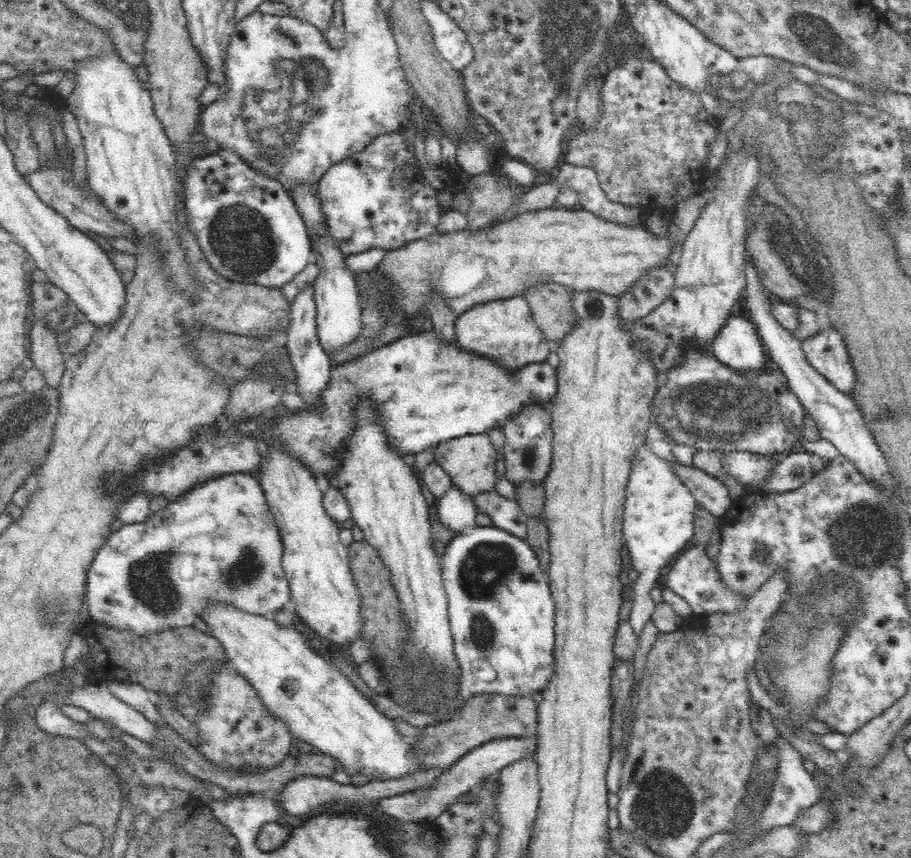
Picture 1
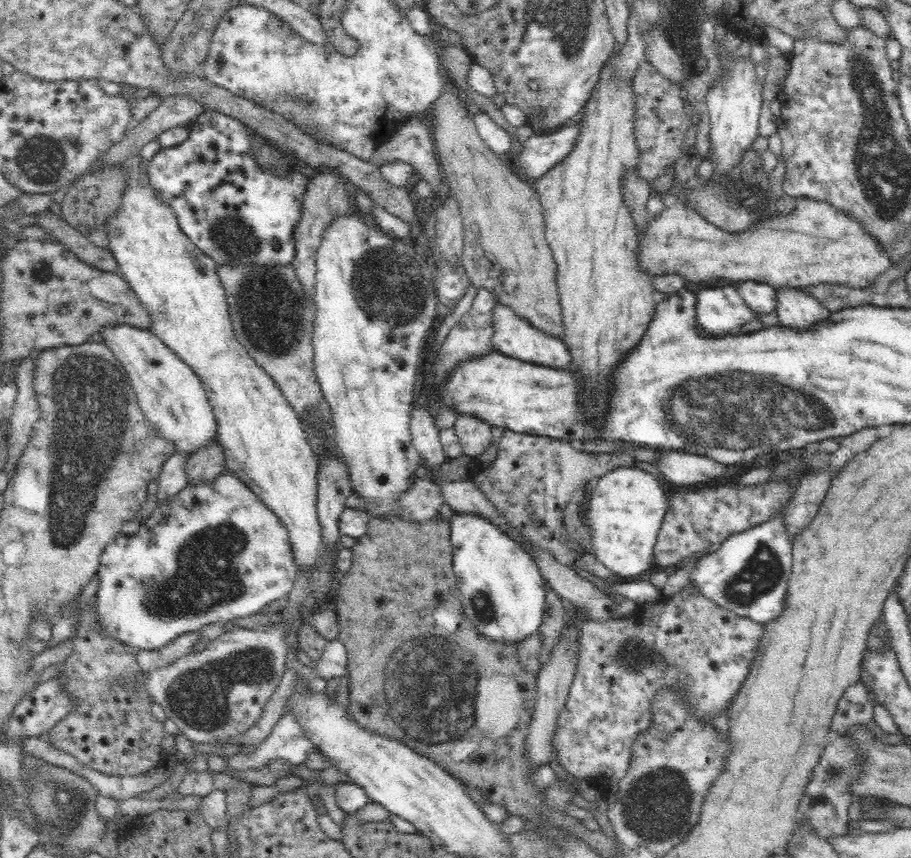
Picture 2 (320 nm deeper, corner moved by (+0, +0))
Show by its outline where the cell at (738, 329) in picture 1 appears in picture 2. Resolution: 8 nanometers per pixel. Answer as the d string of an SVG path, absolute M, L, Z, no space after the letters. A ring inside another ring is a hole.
M731 285L725 287L702 288L695 294L697 324L702 331L706 331L711 336L724 336L724 334L737 334L738 329L747 322L750 322L756 314L746 301L740 296L738 289Z

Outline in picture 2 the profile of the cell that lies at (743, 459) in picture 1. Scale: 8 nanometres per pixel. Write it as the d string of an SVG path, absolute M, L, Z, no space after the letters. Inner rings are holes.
M675 450L661 451L660 459L655 465L668 482L678 486L692 486L692 484L698 484L698 482L706 482L706 480L718 478L718 476L724 476L724 472L726 472L726 464L716 462L705 456Z

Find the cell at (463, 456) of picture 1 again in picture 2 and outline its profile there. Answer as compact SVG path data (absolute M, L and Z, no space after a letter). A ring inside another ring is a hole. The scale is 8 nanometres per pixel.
M460 415L454 424L454 432L456 436L458 436L458 441L460 441L460 445L462 445L462 449L464 449L464 454L471 456L476 461L476 458L481 454L483 456L486 455L487 448L492 444L493 438L492 433L492 425L489 425L488 422L484 421L484 419L480 419L476 416L472 415Z

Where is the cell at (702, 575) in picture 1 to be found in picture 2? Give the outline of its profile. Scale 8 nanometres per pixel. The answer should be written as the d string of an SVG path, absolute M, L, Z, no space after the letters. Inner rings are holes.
M782 510L766 522L732 534L714 552L692 561L689 582L721 608L758 624L768 623L778 619L785 608L786 588L792 572L792 548L793 540L784 526Z

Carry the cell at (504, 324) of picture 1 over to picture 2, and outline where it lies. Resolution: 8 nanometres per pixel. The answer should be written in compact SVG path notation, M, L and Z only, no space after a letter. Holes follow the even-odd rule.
M497 303L492 310L492 321L494 321L492 324L494 325L494 334L492 334L494 350L524 362L532 362L558 370L568 369L572 357L570 357L570 351L561 337L549 335L543 330L534 328L528 321L520 318L509 306L500 303Z

